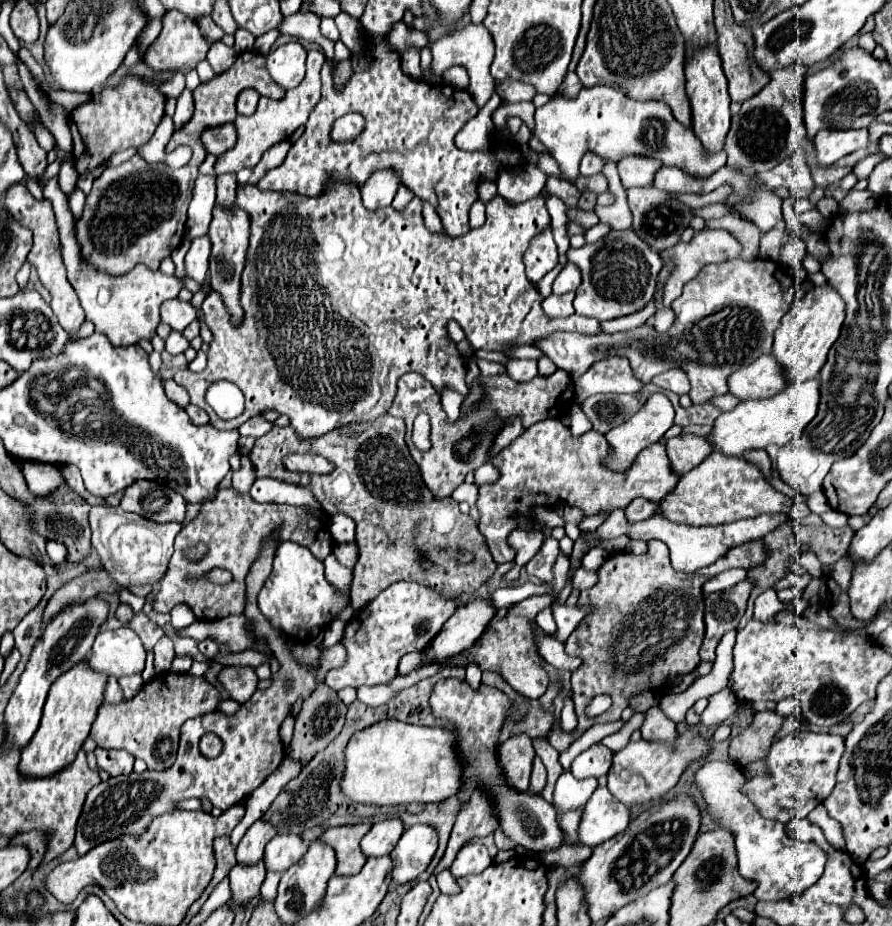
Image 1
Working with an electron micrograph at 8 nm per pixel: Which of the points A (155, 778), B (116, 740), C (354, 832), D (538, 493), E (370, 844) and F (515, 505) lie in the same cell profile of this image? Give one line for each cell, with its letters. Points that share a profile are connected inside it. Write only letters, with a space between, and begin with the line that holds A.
A
B
C
D F
E

